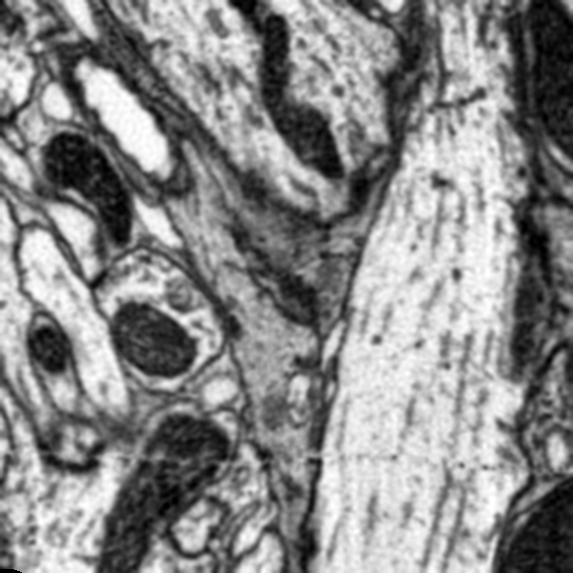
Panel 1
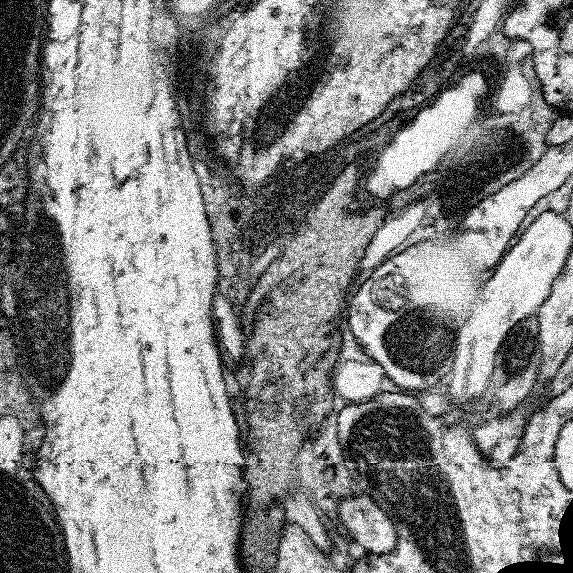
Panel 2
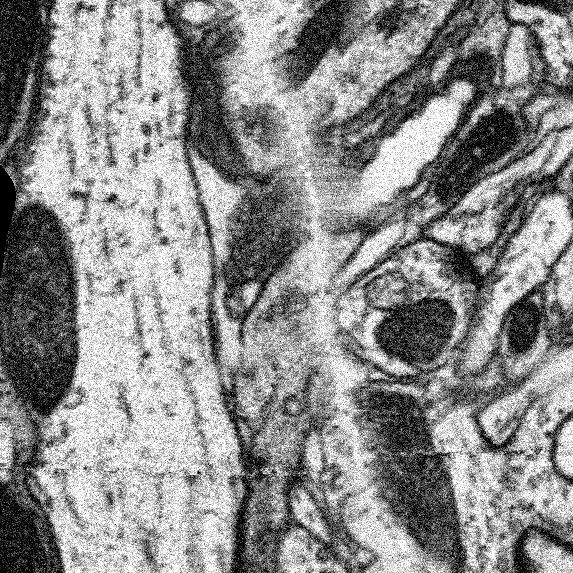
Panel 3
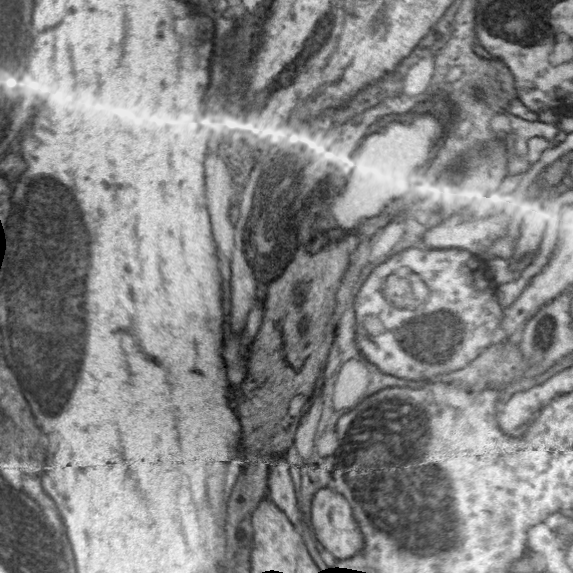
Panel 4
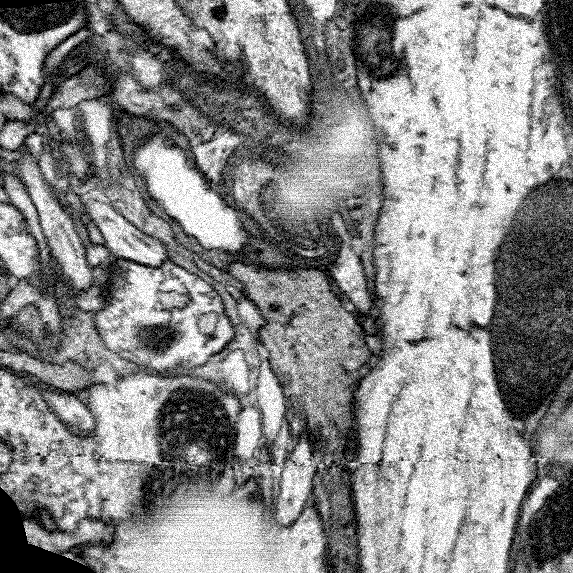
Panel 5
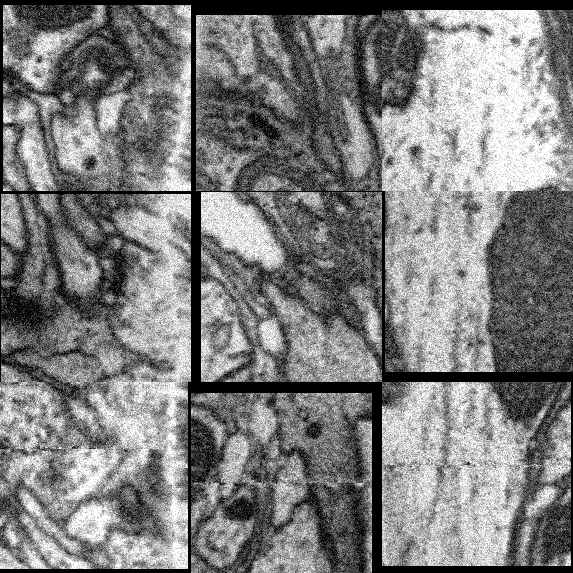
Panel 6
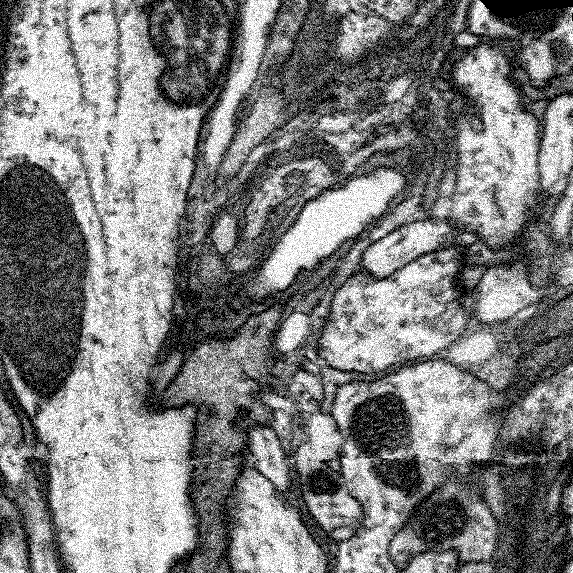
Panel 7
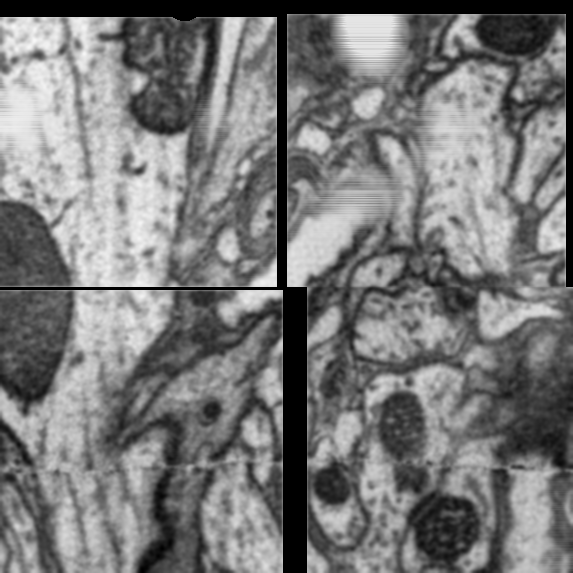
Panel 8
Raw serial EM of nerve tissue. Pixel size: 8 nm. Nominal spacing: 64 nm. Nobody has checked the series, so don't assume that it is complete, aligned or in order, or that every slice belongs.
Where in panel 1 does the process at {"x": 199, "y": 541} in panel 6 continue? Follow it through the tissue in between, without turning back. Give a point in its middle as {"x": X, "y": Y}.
{"x": 191, "y": 529}

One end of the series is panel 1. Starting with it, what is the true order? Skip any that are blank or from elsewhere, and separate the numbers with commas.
1, 2, 3, 4, 5, 6, 7, 8

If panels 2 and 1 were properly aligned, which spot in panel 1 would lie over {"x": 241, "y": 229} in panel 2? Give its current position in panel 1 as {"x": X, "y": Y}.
{"x": 332, "y": 237}

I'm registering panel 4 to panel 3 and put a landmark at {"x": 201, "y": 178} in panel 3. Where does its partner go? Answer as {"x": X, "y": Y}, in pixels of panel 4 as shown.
{"x": 212, "y": 169}

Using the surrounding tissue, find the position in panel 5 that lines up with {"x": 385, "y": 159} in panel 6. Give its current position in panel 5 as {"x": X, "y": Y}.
{"x": 387, "y": 146}

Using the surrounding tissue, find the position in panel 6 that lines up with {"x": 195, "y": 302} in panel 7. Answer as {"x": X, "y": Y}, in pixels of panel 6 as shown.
{"x": 374, "y": 306}

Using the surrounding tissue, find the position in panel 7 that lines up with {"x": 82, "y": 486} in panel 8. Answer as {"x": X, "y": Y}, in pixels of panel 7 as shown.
{"x": 95, "y": 471}

